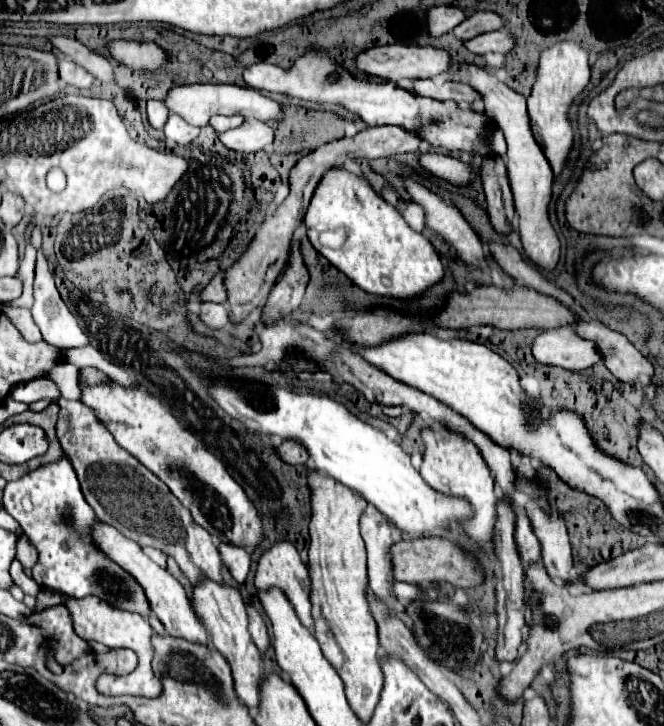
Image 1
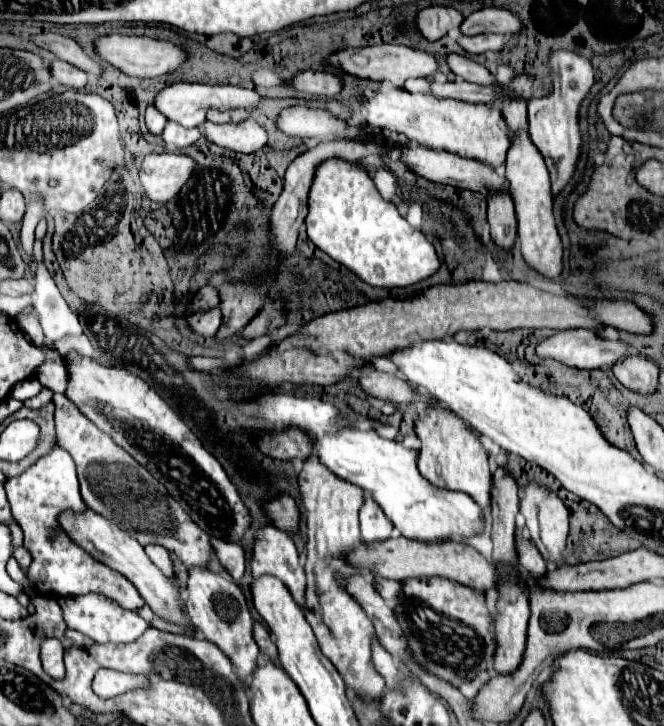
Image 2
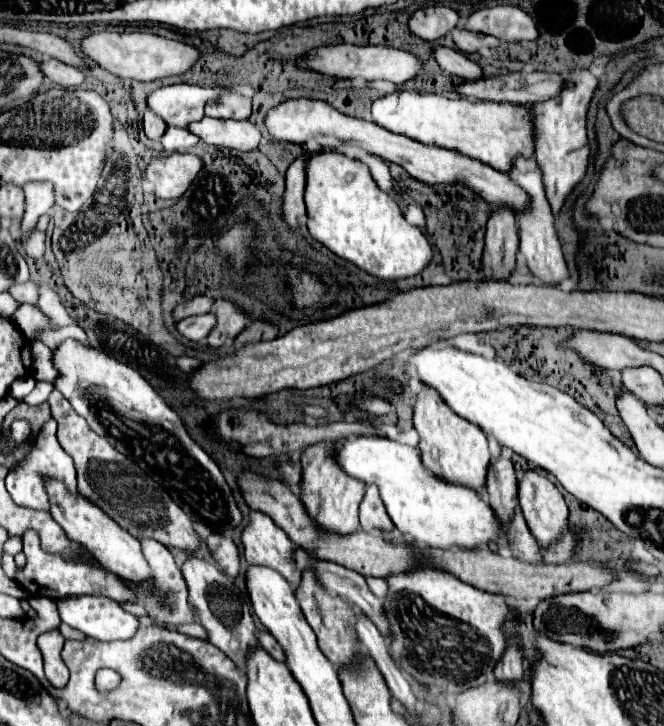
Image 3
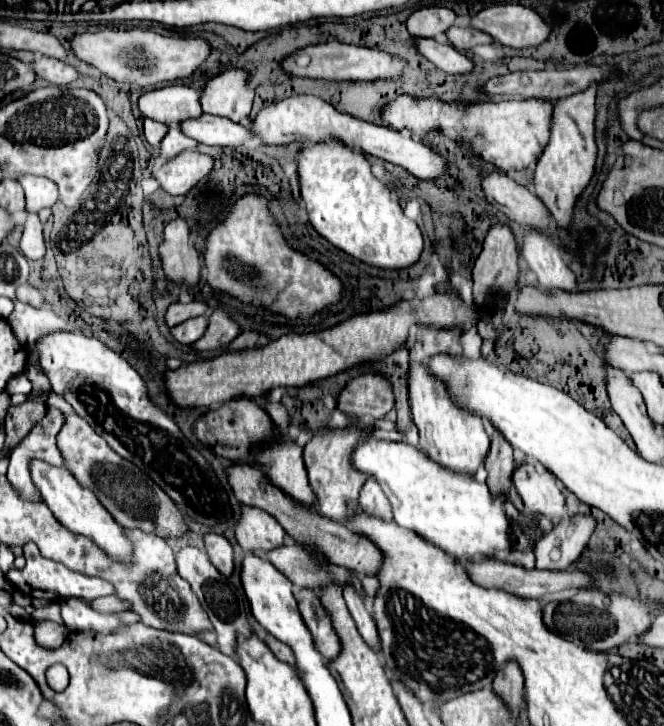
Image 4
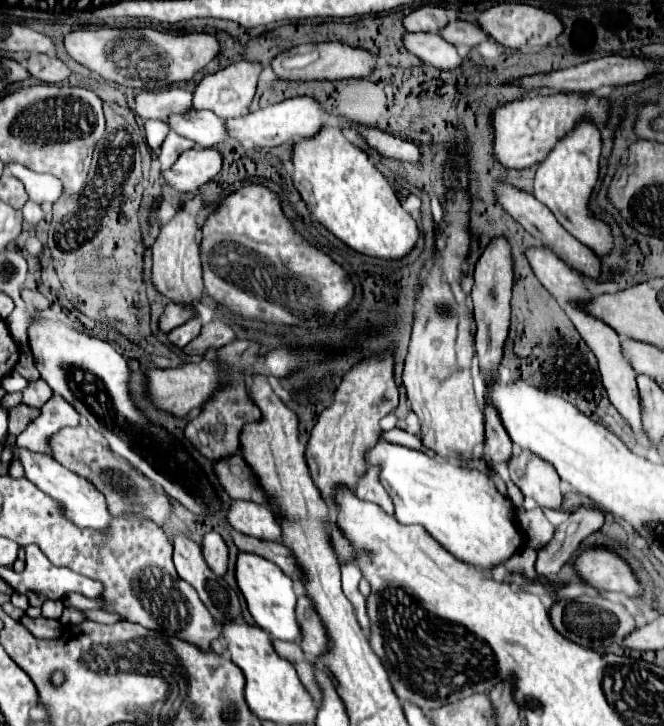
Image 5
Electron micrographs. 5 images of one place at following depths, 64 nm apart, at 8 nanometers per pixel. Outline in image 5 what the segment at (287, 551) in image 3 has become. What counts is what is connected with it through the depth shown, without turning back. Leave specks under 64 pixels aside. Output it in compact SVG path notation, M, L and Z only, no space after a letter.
M234 500L230 510L230 526L240 534L258 540L266 542L282 540L282 526L278 516L272 512L272 508L256 502Z

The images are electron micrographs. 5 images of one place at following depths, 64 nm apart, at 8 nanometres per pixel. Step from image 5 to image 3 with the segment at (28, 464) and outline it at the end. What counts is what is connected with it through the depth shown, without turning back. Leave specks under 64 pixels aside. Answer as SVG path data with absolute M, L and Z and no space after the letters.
M48 482L46 488L50 494L50 502L52 502L50 514L62 526L62 530L66 532L66 536L72 542L80 544L92 558L96 558L98 564L102 564L106 570L118 574L120 578L124 578L128 582L144 584L144 582L152 580L152 570L148 568L140 542L134 536L130 536L124 528L120 528L112 518L104 516L104 512L100 508L96 508L96 504L88 502L82 496L74 498L72 494L68 494L60 482Z

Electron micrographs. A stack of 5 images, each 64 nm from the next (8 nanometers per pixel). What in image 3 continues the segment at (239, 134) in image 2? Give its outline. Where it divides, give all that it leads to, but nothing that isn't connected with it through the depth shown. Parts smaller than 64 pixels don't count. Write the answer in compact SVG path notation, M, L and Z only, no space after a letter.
M204 116L200 122L190 124L188 130L200 136L206 144L212 144L216 148L232 148L240 152L252 152L262 142L260 130L250 120L234 122Z

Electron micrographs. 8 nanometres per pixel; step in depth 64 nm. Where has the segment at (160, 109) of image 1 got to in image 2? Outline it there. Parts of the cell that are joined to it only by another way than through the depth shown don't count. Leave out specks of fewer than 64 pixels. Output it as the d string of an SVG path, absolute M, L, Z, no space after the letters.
M150 104L146 108L146 126L148 126L148 130L158 136L158 134L162 134L164 124L166 124L166 116L162 112L156 112L156 106Z

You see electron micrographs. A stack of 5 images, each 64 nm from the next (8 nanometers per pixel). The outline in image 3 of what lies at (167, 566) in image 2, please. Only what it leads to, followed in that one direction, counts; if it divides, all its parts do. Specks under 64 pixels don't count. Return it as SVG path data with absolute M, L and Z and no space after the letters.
M150 538L140 540L140 544L142 544L142 552L144 552L144 556L146 556L150 568L152 568L152 574L154 574L152 584L144 584L144 586L134 586L132 582L126 582L126 584L128 584L130 588L134 588L138 600L146 606L148 616L152 616L160 626L164 626L164 624L194 622L192 608L188 606L188 600L186 600L186 598L188 598L186 582L184 582L184 578L182 578L182 574L180 574L180 570L178 570L178 566L176 566L170 550L168 550L164 544L160 544L160 542L156 542L156 540L150 540Z

